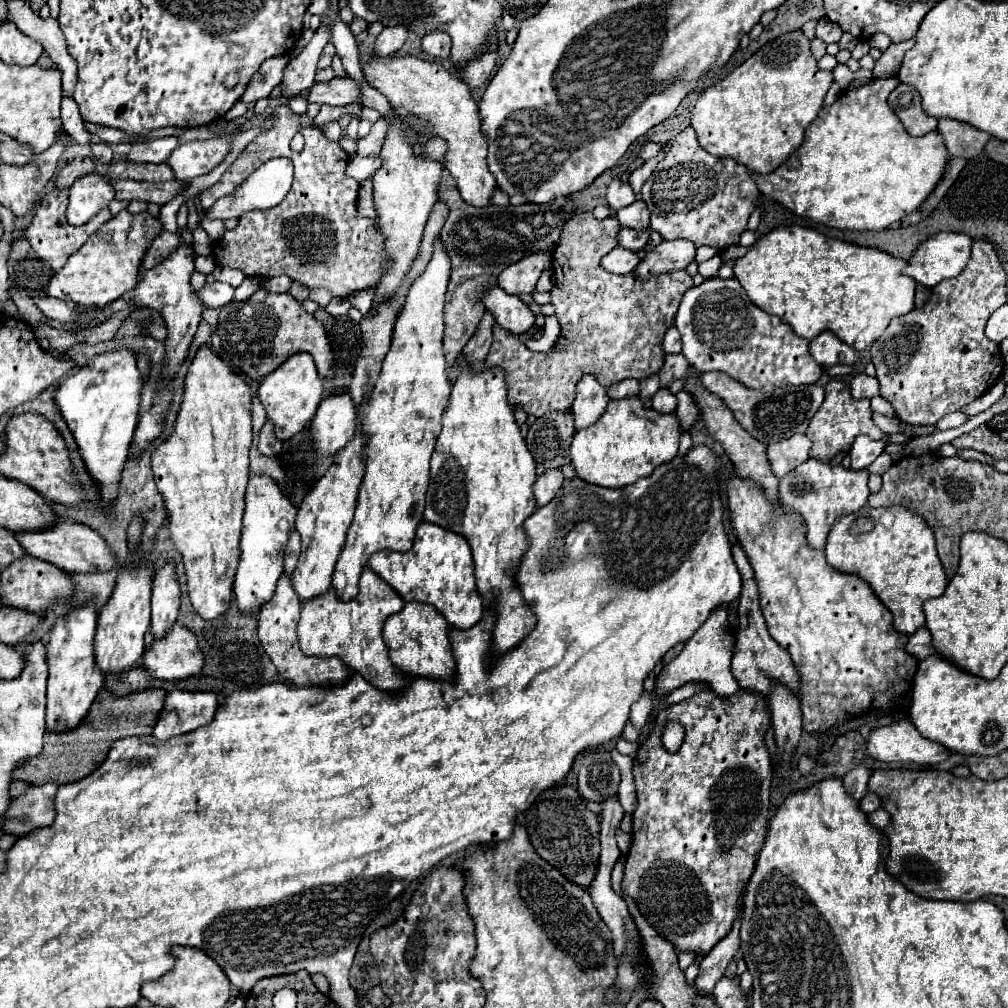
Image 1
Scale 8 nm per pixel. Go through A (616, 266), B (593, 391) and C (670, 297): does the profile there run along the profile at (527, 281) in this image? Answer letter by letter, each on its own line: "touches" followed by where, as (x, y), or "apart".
A: apart
B: apart
C: touches (551, 260)

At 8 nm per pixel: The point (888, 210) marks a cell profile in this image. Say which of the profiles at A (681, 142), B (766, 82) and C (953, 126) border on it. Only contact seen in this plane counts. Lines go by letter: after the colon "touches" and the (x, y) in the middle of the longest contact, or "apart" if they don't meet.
A: touches (759, 191)
B: touches (800, 145)
C: touches (944, 140)

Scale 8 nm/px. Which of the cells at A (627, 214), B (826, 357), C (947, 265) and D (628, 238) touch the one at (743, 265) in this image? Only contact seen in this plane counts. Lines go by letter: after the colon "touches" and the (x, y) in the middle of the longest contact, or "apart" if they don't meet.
A: apart
B: touches (837, 337)
C: touches (907, 274)
D: apart

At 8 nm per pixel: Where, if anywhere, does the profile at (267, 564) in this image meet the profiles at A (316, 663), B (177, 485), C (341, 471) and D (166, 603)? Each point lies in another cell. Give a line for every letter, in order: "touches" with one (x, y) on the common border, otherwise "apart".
A: touches (273, 592)
B: touches (240, 536)
C: touches (295, 520)
D: apart

